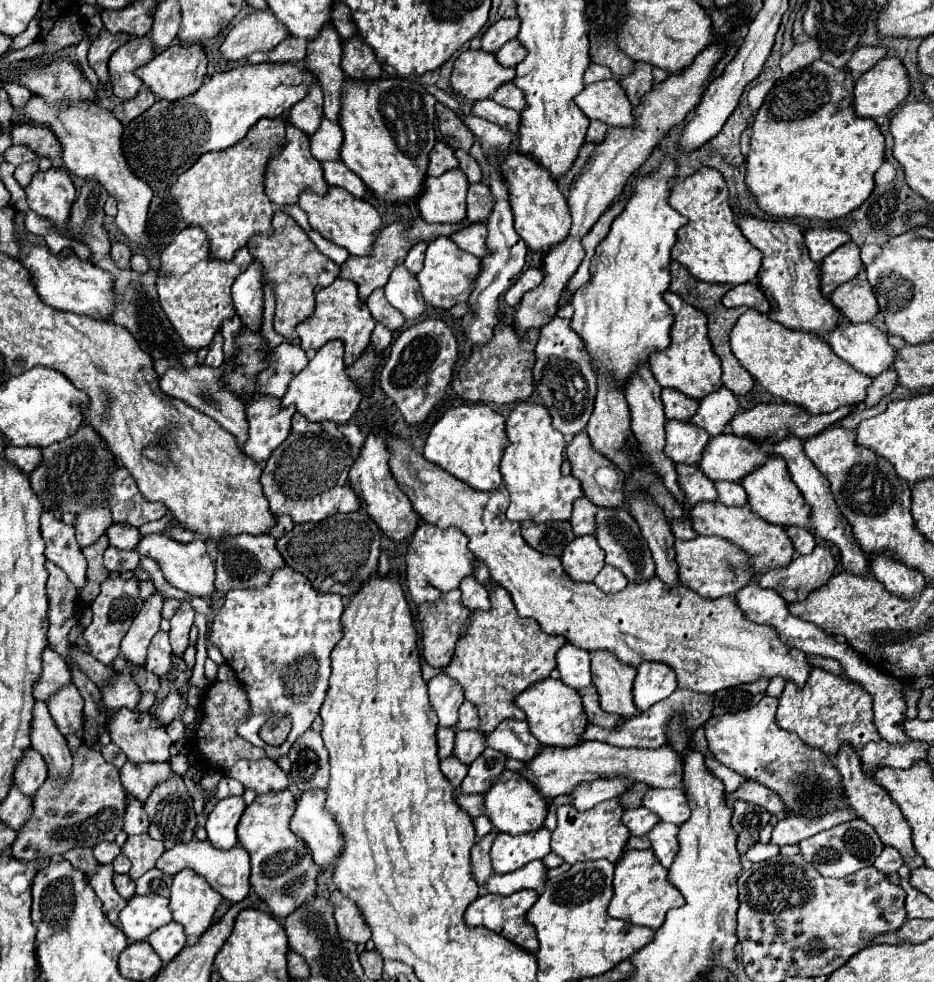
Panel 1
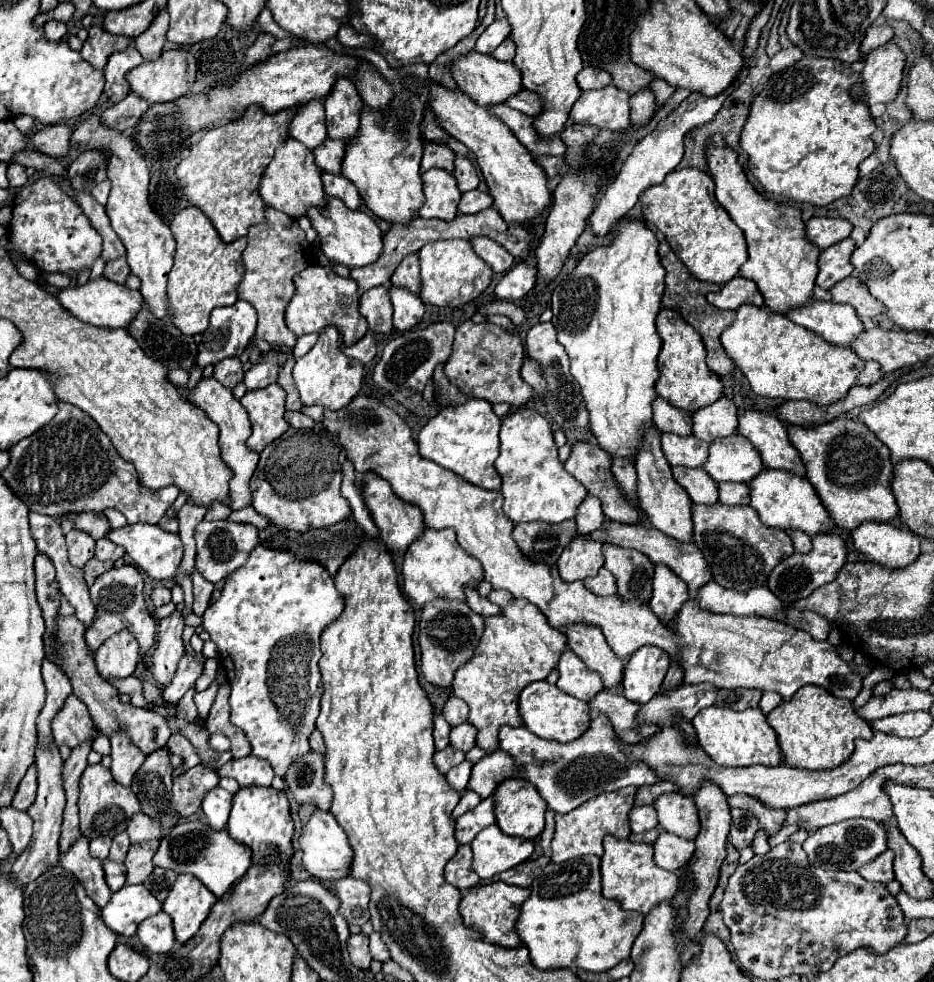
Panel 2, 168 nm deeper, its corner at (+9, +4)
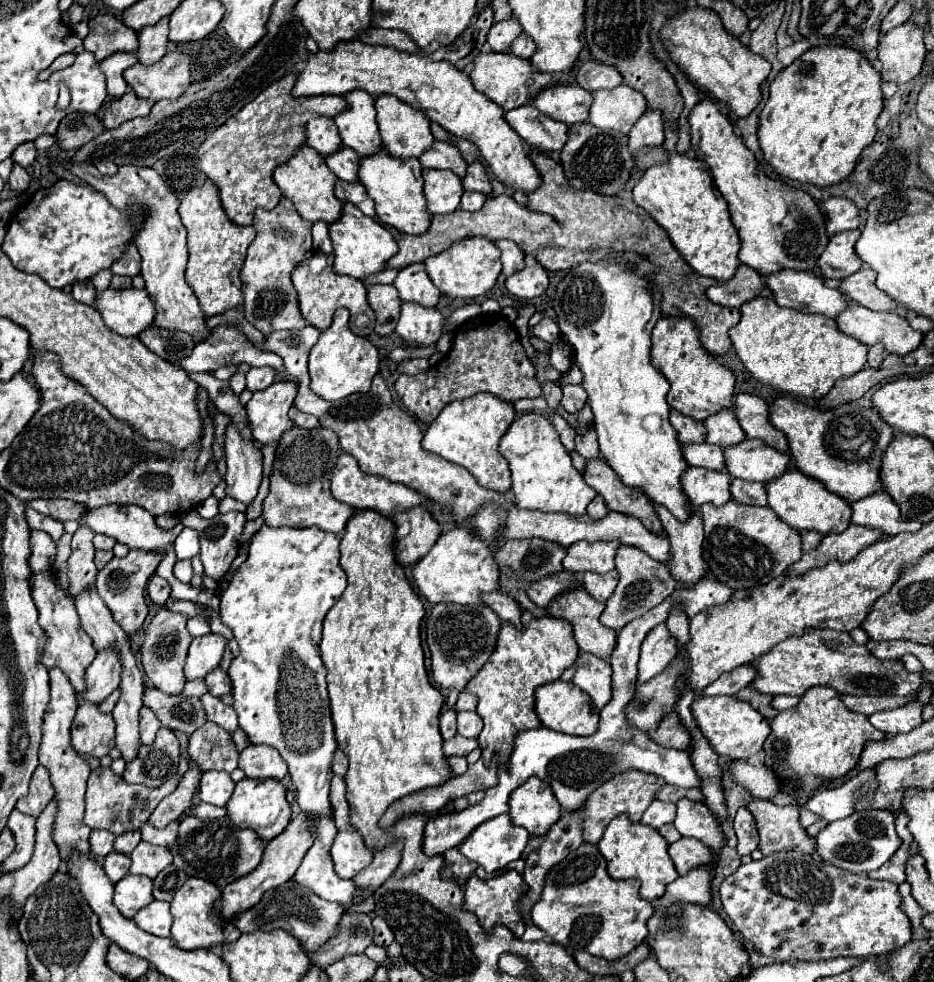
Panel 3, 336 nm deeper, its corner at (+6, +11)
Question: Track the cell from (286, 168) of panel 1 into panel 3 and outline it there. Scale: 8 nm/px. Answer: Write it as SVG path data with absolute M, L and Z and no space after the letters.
M302 146L288 162L278 166L278 170L274 170L274 182L282 190L282 196L294 202L298 214L304 220L334 224L340 218L342 202L338 202L338 198L334 196L334 186L336 186L338 178L334 178L332 170L326 166L324 158L320 158L320 154L316 150L312 150L310 146Z

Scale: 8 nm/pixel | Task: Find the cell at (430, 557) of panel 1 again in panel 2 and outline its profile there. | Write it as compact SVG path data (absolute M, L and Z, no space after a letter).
M425 529L423 535L409 545L401 573L403 591L417 605L425 605L441 595L463 601L463 585L473 587L483 579L481 563L459 547L455 539L455 529Z

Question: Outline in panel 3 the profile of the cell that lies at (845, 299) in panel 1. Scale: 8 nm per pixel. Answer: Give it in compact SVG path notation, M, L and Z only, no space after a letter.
M862 268L856 274L852 274L846 280L842 280L840 292L844 292L850 300L854 300L856 304L860 304L864 308L880 310L880 312L894 310L896 302L888 294L884 294L882 290L878 290L876 284L874 284L874 280L876 280L874 270Z

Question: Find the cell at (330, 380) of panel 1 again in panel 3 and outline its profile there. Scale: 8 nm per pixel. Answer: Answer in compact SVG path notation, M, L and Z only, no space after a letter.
M338 308L334 314L334 322L328 330L320 334L318 344L310 352L310 388L324 400L340 400L354 392L368 392L372 378L380 370L380 354L378 348L362 336L356 336L348 326L348 310Z

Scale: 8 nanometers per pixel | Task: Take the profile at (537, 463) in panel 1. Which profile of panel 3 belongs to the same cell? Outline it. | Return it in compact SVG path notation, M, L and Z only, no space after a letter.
M538 412L520 414L500 442L500 454L508 460L512 472L512 492L518 508L540 512L586 514L586 506L596 498L596 492L584 482L582 474L572 466L570 454L560 442L560 434L550 420Z

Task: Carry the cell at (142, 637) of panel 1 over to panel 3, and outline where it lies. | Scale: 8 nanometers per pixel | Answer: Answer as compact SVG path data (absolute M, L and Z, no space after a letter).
M116 650L98 652L96 660L86 668L84 682L86 682L86 690L78 694L78 704L80 702L90 702L90 704L104 702L120 684L118 652Z

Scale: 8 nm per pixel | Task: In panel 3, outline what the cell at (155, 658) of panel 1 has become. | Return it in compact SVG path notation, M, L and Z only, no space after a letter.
M130 550L124 558L112 558L100 572L96 580L96 592L104 600L104 604L110 608L114 614L114 620L122 626L122 630L136 632L142 628L146 616L148 616L148 606L146 606L146 584L154 570L158 568L160 560L164 558L162 552L146 552L146 550Z

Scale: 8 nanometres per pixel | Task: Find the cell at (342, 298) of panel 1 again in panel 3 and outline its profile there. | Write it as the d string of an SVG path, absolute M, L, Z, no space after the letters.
M318 252L302 261L292 272L292 282L294 288L298 290L300 298L300 312L304 320L318 330L326 330L332 324L332 316L338 308L348 308L350 310L350 328L358 336L368 336L374 330L374 312L366 300L366 288L360 280L350 278L350 276L340 276L334 274L332 270L332 254L328 256L328 264L320 273L318 273Z

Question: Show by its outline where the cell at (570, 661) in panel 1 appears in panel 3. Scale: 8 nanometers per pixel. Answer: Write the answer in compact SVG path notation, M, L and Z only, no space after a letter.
M580 654L576 660L576 666L578 666L578 670L576 670L572 682L590 694L590 698L598 710L604 708L612 700L612 668L610 668L610 664L594 654Z

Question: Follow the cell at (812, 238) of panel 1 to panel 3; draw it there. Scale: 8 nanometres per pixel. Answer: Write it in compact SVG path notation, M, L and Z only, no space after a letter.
M832 196L832 198L828 198L826 202L820 204L820 210L822 210L824 218L826 218L826 230L828 230L830 236L834 236L838 232L854 230L862 222L860 210L848 198Z

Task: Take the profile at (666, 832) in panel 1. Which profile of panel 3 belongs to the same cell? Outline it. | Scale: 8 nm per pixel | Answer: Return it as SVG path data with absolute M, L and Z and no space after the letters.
M680 838L678 842L670 844L668 852L680 876L688 874L692 868L698 868L698 866L716 864L716 856L708 850L708 846L702 846L702 842L694 838Z

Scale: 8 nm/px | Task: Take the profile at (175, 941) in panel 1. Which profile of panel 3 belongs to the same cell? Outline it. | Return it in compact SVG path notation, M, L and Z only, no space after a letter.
M150 902L146 908L138 910L138 914L132 918L136 926L148 934L154 936L170 936L172 926L172 914L168 902Z

